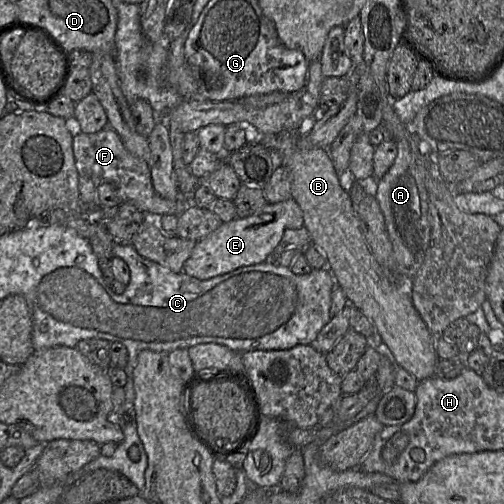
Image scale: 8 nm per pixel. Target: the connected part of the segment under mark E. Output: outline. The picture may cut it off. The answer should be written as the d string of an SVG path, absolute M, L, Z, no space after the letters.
M294 199L268 203L255 214L223 222L216 230L197 241L190 257L184 263L183 272L199 280L208 280L232 272L244 266L264 263L288 229L304 227L303 212Z

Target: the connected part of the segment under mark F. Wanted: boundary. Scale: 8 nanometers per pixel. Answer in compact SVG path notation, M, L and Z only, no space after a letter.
M110 127L73 137L72 149L80 176L113 184L124 203L132 204L138 211L146 213L151 218L163 215L179 215L188 206L193 205L190 198L167 200L160 197L153 188L150 168L147 162L133 156L124 146L119 135Z

